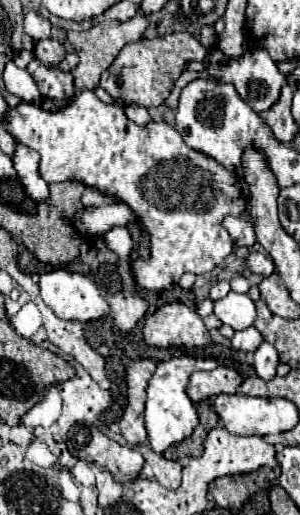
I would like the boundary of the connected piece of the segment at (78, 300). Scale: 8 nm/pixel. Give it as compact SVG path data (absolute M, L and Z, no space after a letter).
M55 268L51 272L41 274L39 288L41 288L43 302L47 306L51 306L51 310L55 310L55 314L59 314L59 318L63 318L63 320L87 322L87 320L97 320L97 318L109 314L109 306L103 300L103 296L99 294L97 286L83 274L69 272L65 268Z

